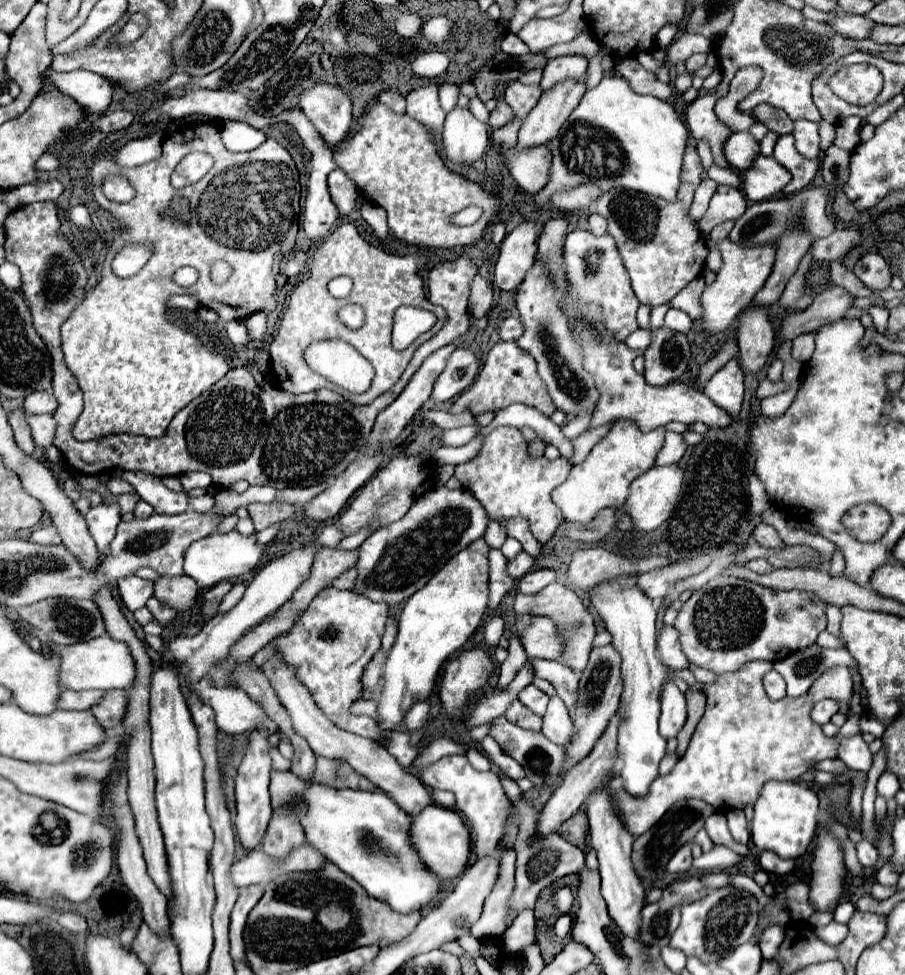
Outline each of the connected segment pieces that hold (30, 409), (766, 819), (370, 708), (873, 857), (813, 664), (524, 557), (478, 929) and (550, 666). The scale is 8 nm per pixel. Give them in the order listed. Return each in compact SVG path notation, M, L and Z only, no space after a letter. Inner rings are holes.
M36 391L24 399L24 409L26 413L32 413L32 415L54 413L56 407L58 407L58 401L50 391Z
M766 781L760 797L754 805L752 841L758 849L768 849L784 859L796 859L806 853L812 843L818 821L818 797L816 791L796 781Z
M356 701L352 707L350 707L350 713L354 715L370 715L372 719L376 719L376 701Z
M866 839L858 841L858 843L856 843L856 851L858 851L858 859L860 859L860 863L862 863L864 867L868 867L868 869L876 867L878 851L876 851L876 847L874 847L870 841L866 841Z
M818 645L806 647L802 655L792 653L786 659L776 661L774 669L784 677L788 685L788 697L800 697L810 689L820 673L836 665L846 665L858 671L858 663L848 649L822 649Z
M520 551L514 559L510 559L510 561L508 561L506 571L508 571L508 575L510 575L510 577L520 579L522 575L526 575L526 573L528 573L530 569L534 569L534 567L536 567L536 561L534 561L528 553Z
M512 849L502 855L500 877L496 881L496 887L492 889L490 897L484 903L480 921L470 929L470 933L478 939L500 937L506 931L504 917L508 915L508 897L512 895L514 889L514 861L516 861L516 853Z
M530 659L530 665L534 669L534 677L548 679L556 687L560 699L570 709L572 701L576 701L576 681L580 677L576 673L572 673L572 669L568 669L568 665L562 665L560 661Z

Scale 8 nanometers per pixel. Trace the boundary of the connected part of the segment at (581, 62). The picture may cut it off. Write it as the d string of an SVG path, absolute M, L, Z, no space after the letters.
M578 55L550 59L548 65L544 67L544 75L542 75L540 87L542 87L542 91L548 91L556 83L566 81L566 79L580 81L586 75L586 67L588 67L588 61L584 57L578 57Z

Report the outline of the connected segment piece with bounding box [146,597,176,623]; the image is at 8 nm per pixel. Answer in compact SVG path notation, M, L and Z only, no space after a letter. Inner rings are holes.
M152 597L146 607L148 607L150 613L156 617L158 623L170 623L170 621L176 617L176 611L174 611L174 609L168 609L168 607L162 605L160 601L156 601L156 597Z

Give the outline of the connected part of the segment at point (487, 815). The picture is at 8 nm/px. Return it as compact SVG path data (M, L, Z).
M448 755L426 767L426 777L422 777L422 783L430 789L444 789L444 791L452 791L456 795L454 809L466 819L466 823L472 831L476 857L484 857L492 849L496 849L498 841L504 835L504 821L510 811L510 801L508 801L496 773L492 773L492 771L480 773L480 771L472 769L466 755Z

